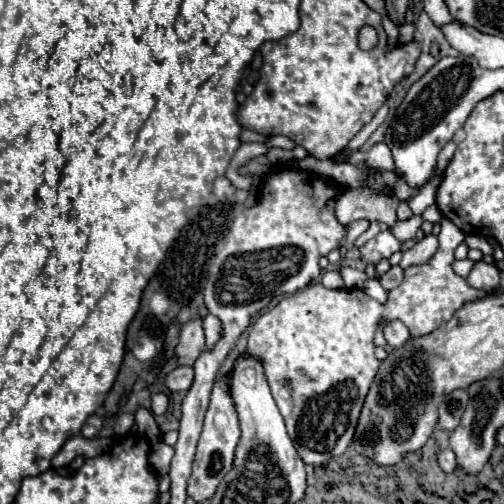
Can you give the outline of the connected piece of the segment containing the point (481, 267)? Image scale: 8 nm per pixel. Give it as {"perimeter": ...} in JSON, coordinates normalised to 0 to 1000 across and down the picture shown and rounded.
{"perimeter":[[[960,516],[940,520],[940,528],[937,528],[925,560],[929,560],[937,571],[948,571],[948,575],[964,575],[964,579],[984,575],[984,571],[988,571],[988,560],[992,560],[988,532],[964,524]]]}

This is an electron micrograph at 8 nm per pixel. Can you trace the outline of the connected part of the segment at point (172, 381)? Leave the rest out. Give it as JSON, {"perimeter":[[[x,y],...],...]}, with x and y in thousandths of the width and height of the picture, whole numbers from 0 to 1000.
{"perimeter":[[[353,726],[329,742],[325,762],[337,778],[361,778],[381,766],[381,754],[385,754],[385,734],[377,726]]]}

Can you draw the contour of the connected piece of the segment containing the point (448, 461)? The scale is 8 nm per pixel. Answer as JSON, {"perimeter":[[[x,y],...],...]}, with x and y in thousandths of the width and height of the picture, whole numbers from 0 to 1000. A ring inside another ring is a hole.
{"perimeter":[[[893,889],[869,897],[869,921],[881,937],[909,937],[913,933],[909,921],[905,921],[905,901]]]}

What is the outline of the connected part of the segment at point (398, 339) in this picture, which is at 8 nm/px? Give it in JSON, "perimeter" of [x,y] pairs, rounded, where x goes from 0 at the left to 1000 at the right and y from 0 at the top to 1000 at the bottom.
{"perimeter":[[[778,635],[778,639],[770,639],[762,647],[762,671],[766,671],[766,679],[774,687],[794,690],[794,683],[802,683],[802,675],[813,671],[813,659],[810,659],[810,651],[794,635]]]}

